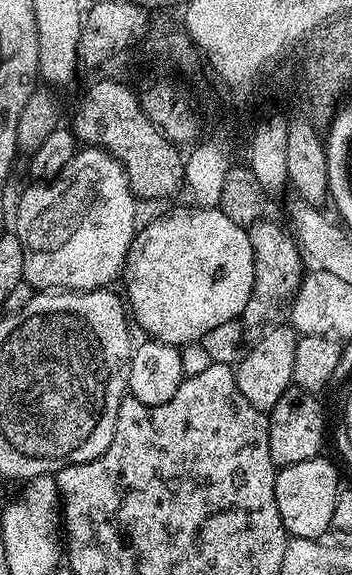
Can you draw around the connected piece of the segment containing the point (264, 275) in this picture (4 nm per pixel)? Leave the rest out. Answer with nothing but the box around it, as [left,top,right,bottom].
[241,219,305,326]

